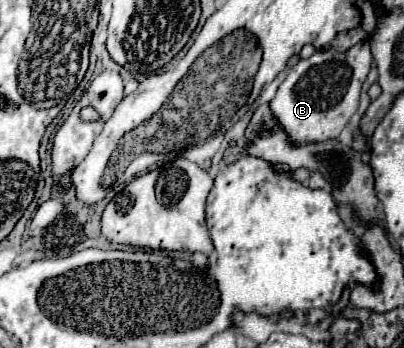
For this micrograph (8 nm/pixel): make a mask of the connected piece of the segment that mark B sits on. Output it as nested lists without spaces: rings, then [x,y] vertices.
[[[360,42],[342,54],[314,52],[308,60],[294,64],[286,72],[272,100],[272,112],[288,132],[290,142],[308,144],[336,138],[358,108],[362,84],[370,66],[372,54],[366,42]]]

